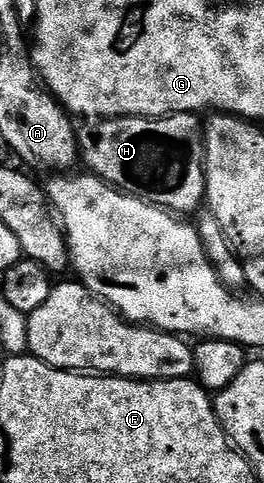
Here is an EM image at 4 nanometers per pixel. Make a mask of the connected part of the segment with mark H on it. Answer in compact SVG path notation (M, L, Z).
M199 114L165 115L162 119L125 117L122 119L98 119L83 124L78 131L79 158L87 170L104 180L109 187L133 195L155 207L162 207L180 217L199 212L205 202L204 190L204 128Z

